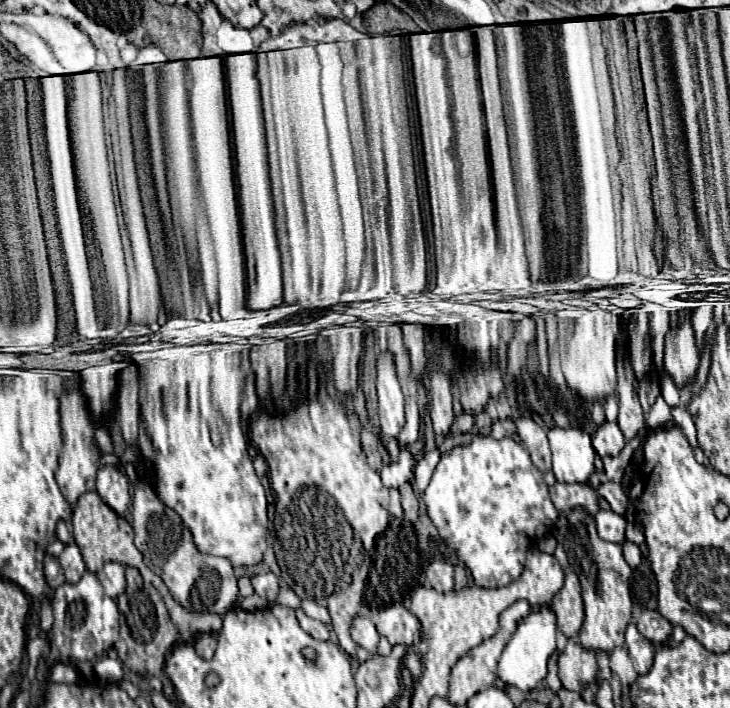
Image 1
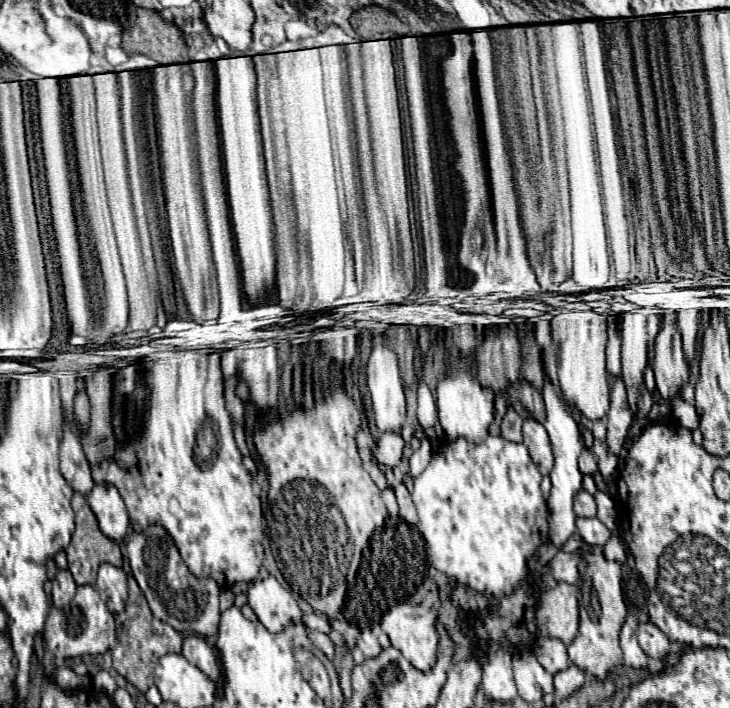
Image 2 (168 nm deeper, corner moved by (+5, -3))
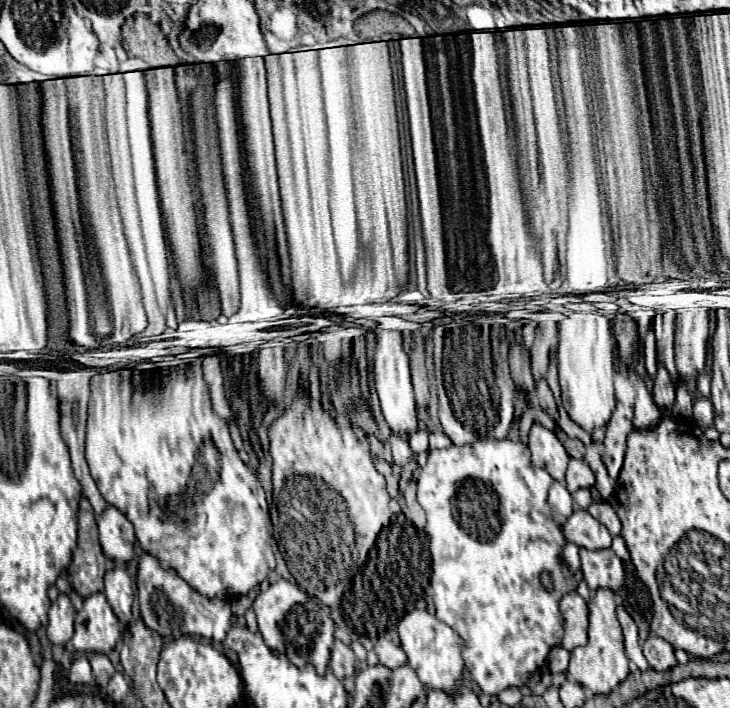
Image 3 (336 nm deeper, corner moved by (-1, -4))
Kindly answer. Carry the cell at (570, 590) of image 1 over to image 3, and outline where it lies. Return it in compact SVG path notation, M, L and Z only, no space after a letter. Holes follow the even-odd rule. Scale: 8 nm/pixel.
M573 590L565 594L559 602L559 612L563 616L563 640L561 646L573 650L587 644L587 602Z

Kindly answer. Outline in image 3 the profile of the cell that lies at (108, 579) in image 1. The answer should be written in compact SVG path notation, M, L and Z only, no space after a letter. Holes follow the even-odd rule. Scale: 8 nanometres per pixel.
M113 568L105 574L105 596L111 604L115 616L121 622L131 622L131 604L133 604L133 586L125 570Z

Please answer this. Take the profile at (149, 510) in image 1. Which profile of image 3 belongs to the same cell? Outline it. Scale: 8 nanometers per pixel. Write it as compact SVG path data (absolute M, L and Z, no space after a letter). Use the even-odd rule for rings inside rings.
M143 552L139 556L139 574L137 574L141 616L145 624L159 632L163 638L177 638L179 634L203 636L213 642L223 642L231 626L231 606L221 598L207 598L195 592L175 570L163 568L159 558Z

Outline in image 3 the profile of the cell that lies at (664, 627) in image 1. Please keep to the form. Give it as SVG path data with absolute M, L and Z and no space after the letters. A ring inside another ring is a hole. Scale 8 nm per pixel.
M649 636L643 644L643 654L647 658L647 662L651 664L651 668L665 672L671 670L673 666L677 666L677 658L675 658L675 650L671 648L671 644L667 644L667 640L659 638L659 636Z

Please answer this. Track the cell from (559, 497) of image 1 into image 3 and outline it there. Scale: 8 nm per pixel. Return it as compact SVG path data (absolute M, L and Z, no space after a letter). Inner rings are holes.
M603 500L603 502L593 502L593 504L589 504L587 512L589 512L591 516L595 516L599 522L603 522L613 536L617 536L617 534L621 532L621 522L619 522L615 510L613 510L605 500Z

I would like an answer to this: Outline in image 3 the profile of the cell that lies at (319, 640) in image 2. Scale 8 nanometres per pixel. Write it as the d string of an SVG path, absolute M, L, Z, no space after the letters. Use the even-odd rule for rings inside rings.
M335 640L333 648L331 648L329 668L333 670L333 674L339 680L343 680L345 676L353 676L355 674L355 656L353 656L351 648L347 644L343 644L341 640Z

